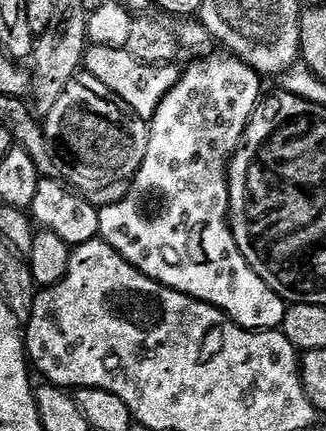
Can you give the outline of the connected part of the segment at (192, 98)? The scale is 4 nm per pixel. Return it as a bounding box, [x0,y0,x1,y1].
[99,52,288,330]

